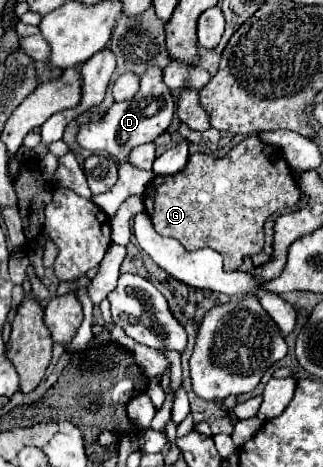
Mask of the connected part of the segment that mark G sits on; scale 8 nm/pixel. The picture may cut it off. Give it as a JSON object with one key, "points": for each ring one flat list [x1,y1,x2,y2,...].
{"points":[[257,134,245,138,241,144,233,146,223,158,193,154,187,166,173,176,155,176,145,190,145,210,151,216,153,228,161,236,171,236,179,240,187,250,198,250,209,246,223,256,223,268,237,270,245,256,259,254,263,250,263,224,265,220,283,208,293,208,301,198,301,190,293,176,291,166,283,160,281,148,265,144]]}

